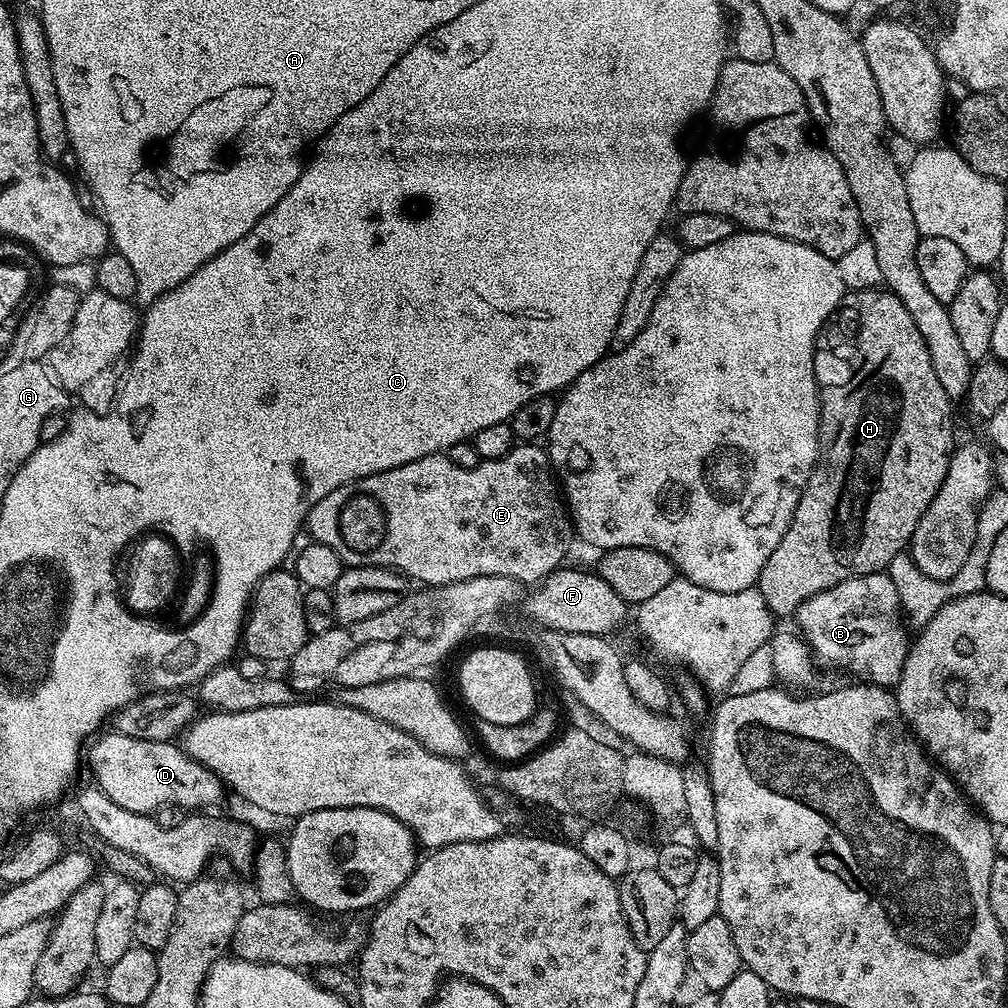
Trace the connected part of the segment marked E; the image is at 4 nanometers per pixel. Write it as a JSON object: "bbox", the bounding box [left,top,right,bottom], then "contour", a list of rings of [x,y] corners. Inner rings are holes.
{"bbox":[306,442,574,586],"contour":[[[536,442],[517,443],[510,450],[510,454],[497,460],[481,460],[480,464],[473,468],[454,466],[454,462],[450,462],[447,454],[437,454],[418,458],[414,462],[406,462],[406,466],[394,466],[394,470],[386,470],[378,474],[370,474],[366,478],[358,478],[354,482],[338,486],[338,490],[330,490],[330,494],[326,494],[326,498],[322,498],[322,502],[318,502],[312,507],[306,521],[306,532],[315,543],[330,546],[330,550],[334,550],[347,567],[393,568],[396,572],[403,572],[409,581],[421,580],[421,585],[424,586],[453,584],[490,574],[509,576],[520,581],[521,585],[532,586],[537,582],[543,582],[550,573],[556,571],[567,561],[564,559],[567,558],[568,551],[572,548],[572,540],[574,541],[574,525],[565,501],[562,499],[561,489],[554,479],[554,469],[549,461],[547,451]]]}

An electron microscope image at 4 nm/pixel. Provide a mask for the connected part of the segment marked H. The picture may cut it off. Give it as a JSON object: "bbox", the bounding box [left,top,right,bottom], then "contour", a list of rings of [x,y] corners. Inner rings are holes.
{"bbox":[758,287,954,618],"contour":[[[872,287],[852,290],[845,295],[832,319],[821,328],[820,335],[816,337],[814,374],[820,393],[820,443],[816,467],[812,469],[806,486],[800,492],[800,501],[791,522],[788,523],[786,534],[782,534],[782,542],[778,542],[778,550],[774,550],[770,558],[766,558],[766,566],[762,566],[762,574],[758,581],[762,598],[776,618],[791,617],[800,604],[806,602],[806,598],[822,590],[830,590],[830,586],[838,586],[838,582],[885,571],[891,560],[909,547],[922,514],[926,514],[930,502],[934,502],[939,487],[947,476],[948,463],[951,462],[954,451],[954,443],[952,444],[954,401],[946,394],[946,390],[942,390],[942,382],[938,382],[938,377],[934,374],[930,350],[926,350],[926,342],[922,342],[922,334],[918,334],[918,326],[914,326],[910,310],[906,310],[906,306],[902,306],[902,302],[892,292]]]}

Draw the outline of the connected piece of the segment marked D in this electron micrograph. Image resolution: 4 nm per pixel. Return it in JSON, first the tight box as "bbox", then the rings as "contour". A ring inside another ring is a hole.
{"bbox":[86,730,226,814],"contour":[[[108,730],[97,735],[91,744],[86,752],[86,764],[92,767],[95,787],[101,788],[106,798],[122,806],[122,810],[145,814],[155,814],[160,808],[169,806],[185,810],[208,810],[226,793],[224,781],[219,780],[209,768],[190,758],[179,743],[139,740]]]}

